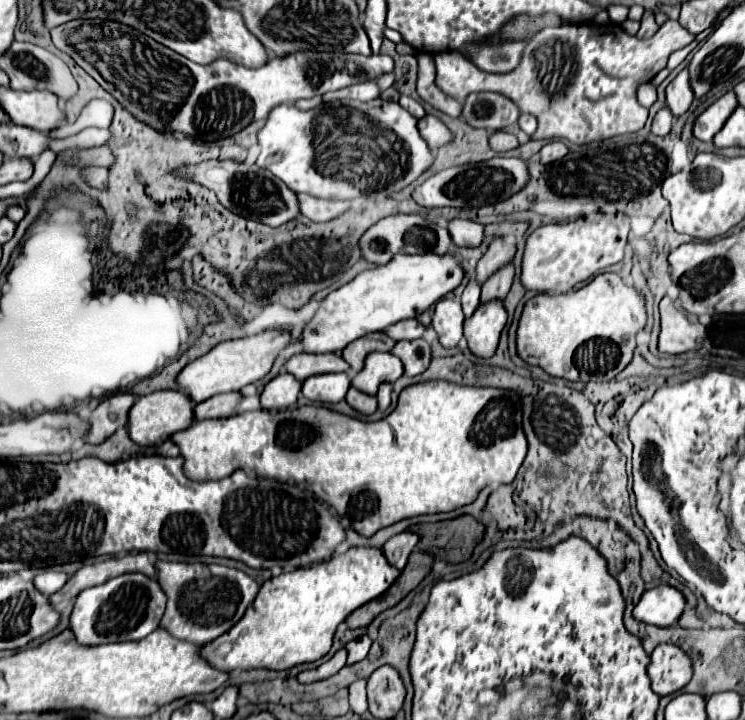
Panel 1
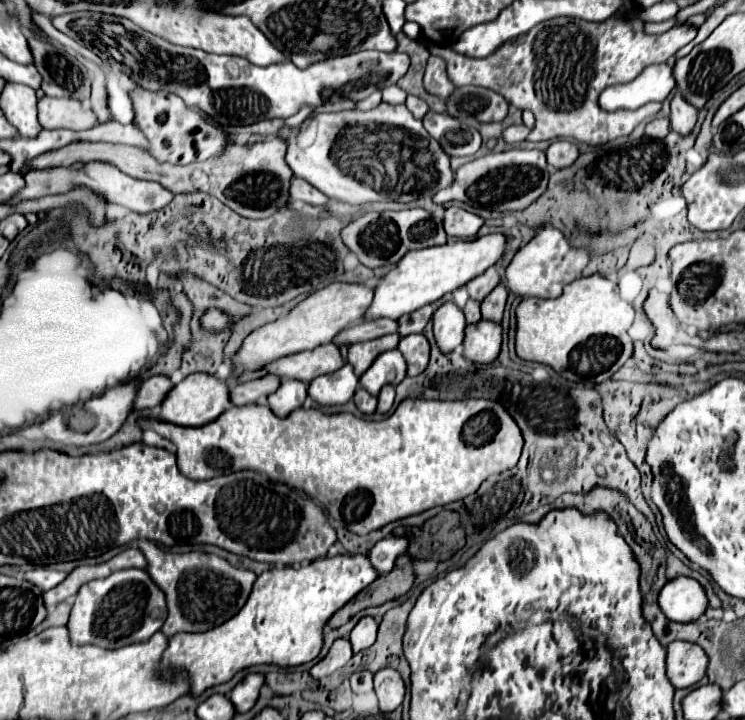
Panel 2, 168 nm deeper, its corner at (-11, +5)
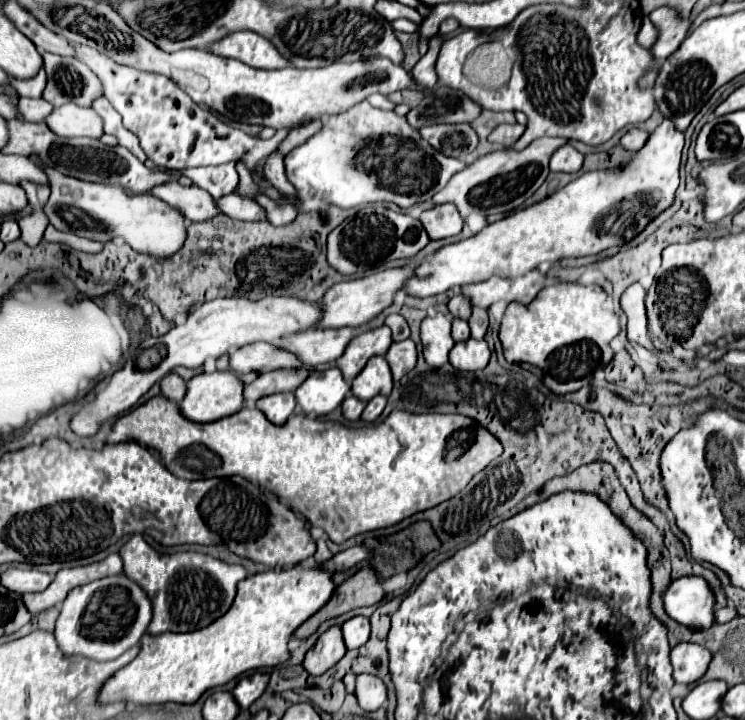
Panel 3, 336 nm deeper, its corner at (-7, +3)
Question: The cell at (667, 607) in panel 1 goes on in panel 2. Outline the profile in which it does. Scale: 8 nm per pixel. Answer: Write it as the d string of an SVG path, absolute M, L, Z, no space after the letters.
M676 577L668 581L660 595L658 605L670 621L692 623L700 619L706 611L706 593L702 585L690 577Z

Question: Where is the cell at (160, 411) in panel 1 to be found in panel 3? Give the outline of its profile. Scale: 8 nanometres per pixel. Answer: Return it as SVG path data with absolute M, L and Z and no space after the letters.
M232 371L200 373L188 381L188 393L180 403L184 417L210 423L234 415L244 407L244 383Z

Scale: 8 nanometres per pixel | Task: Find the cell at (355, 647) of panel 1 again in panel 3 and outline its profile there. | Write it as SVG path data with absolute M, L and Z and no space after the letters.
M352 617L342 625L342 639L348 649L362 647L370 637L370 621L366 617Z

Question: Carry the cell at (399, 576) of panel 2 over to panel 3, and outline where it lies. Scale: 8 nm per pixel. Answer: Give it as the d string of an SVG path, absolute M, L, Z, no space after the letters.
M364 567L360 571L356 571L352 577L348 577L344 583L340 583L330 601L316 611L310 619L306 619L296 631L294 637L298 639L306 639L308 635L312 635L320 623L338 617L346 611L352 611L356 607L366 607L366 605L376 605L380 599L384 597L384 591L376 579L376 573L370 567Z

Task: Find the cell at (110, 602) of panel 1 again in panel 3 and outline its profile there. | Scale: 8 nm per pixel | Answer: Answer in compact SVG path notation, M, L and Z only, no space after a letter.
M114 575L80 585L66 595L56 621L54 637L58 647L68 655L108 661L136 645L146 633L150 619L152 611L146 593L134 581L128 581L128 577Z

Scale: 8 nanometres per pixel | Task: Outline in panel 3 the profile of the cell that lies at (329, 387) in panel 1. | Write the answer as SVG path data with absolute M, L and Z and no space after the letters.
M338 367L326 371L314 371L296 391L296 403L304 415L328 415L350 393L350 385L344 381Z

